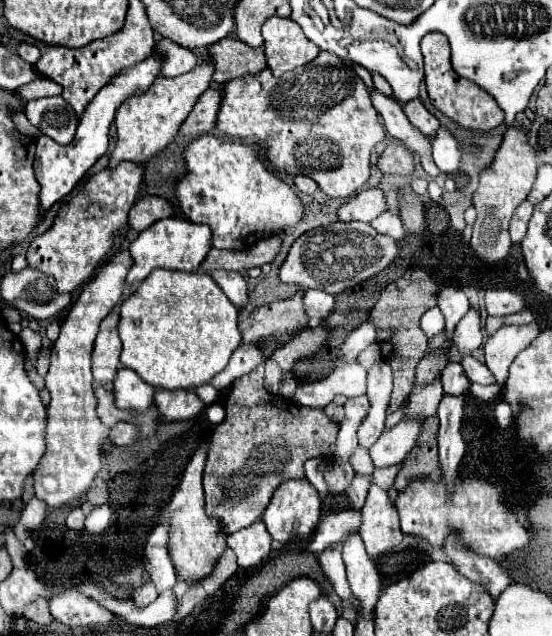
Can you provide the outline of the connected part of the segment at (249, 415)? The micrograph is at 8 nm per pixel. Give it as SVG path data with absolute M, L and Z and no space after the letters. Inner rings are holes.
M257 367L257 371L251 371L251 375L243 375L243 379L237 379L231 385L227 403L225 403L225 419L221 425L215 427L209 441L209 455L207 455L207 465L203 473L207 513L219 521L221 531L225 531L227 535L259 521L275 489L283 481L305 479L303 465L307 459L329 461L333 457L337 431L339 431L339 425L333 423L323 409L303 407L293 399L267 393L263 387L263 367Z

